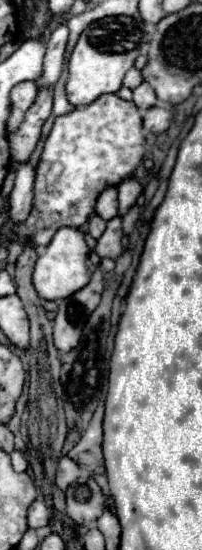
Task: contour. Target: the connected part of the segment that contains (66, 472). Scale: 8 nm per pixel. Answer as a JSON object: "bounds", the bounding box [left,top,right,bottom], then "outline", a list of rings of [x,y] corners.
{"bounds":[55,457,81,491],"outline":[[[61,457],[59,465],[57,465],[57,477],[55,477],[55,485],[65,491],[77,477],[81,475],[81,469],[77,467],[75,461],[71,461],[69,457]]]}

